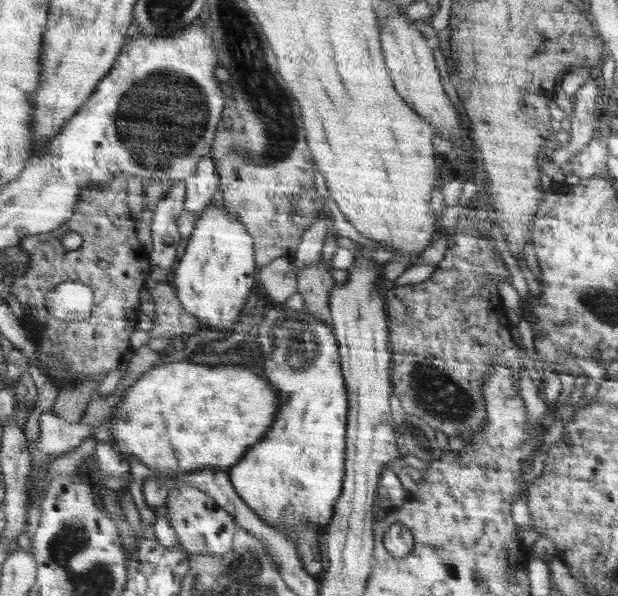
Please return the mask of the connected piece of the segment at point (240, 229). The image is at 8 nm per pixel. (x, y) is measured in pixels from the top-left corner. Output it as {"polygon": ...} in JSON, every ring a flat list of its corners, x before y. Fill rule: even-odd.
{"polygon":[[217,199,201,213,197,227,187,241,185,255,175,265,179,299,185,309,207,323,207,327,225,329,237,317,253,287,257,265,257,261,253,261,253,239,247,233,247,227,237,219,237,213,221,205,221,199]]}

